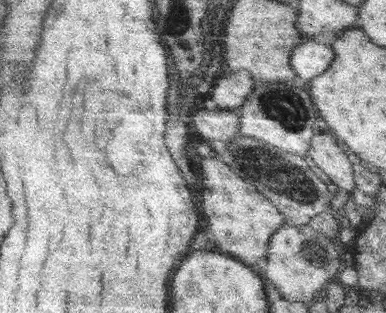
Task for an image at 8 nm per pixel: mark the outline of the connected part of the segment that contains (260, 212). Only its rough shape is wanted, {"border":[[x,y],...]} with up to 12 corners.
{"border":[[220,156],[202,159],[218,247],[248,265],[287,224]]}

